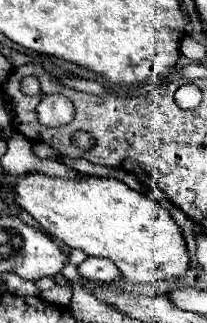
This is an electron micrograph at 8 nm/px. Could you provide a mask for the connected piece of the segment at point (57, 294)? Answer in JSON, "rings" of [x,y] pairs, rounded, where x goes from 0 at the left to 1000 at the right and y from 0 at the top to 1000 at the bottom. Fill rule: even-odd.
{"rings":[[[266,882],[242,898],[203,901],[193,907],[193,920],[208,929],[319,950],[333,947],[348,913],[343,889],[304,892],[280,882]]]}

